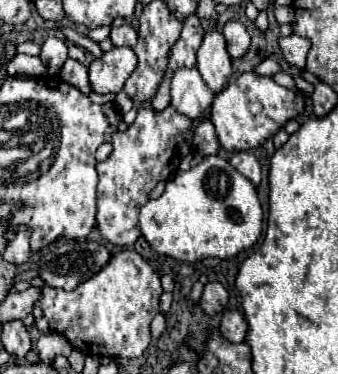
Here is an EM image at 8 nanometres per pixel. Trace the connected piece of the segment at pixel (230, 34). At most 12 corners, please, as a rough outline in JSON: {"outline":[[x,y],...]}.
{"outline":[[227,21],[223,37],[231,57],[249,49],[249,33],[241,21]]}

